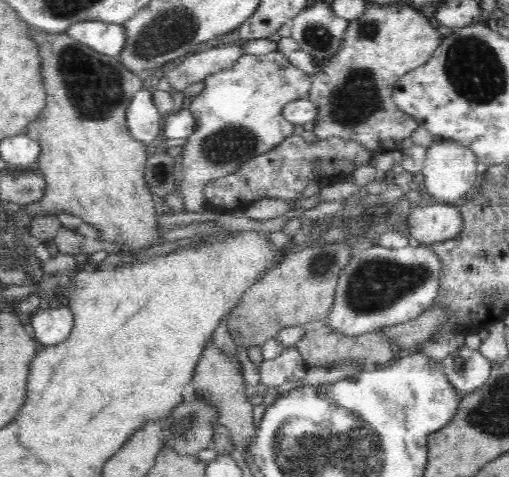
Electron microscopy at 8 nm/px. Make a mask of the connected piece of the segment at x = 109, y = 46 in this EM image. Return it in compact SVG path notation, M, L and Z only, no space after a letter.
M82 21L72 25L66 33L92 50L109 56L120 54L127 42L123 25L102 21Z

